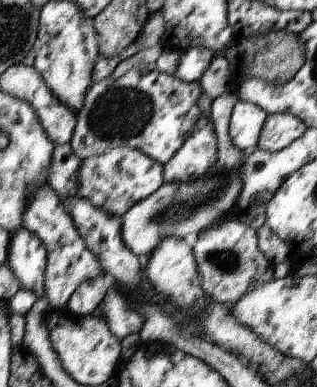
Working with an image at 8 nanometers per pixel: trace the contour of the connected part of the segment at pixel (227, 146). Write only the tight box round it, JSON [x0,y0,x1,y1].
[120,88,252,261]

